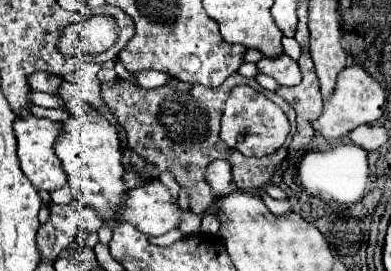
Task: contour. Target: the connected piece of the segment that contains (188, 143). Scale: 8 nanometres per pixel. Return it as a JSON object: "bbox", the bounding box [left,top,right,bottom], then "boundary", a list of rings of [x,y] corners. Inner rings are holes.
{"bbox":[101,73,297,213],"boundary":[[[235,73],[219,87],[191,85],[191,83],[181,83],[181,81],[173,79],[163,87],[143,89],[143,87],[135,87],[123,79],[115,79],[115,81],[107,81],[101,85],[101,95],[103,95],[105,105],[113,113],[113,117],[125,129],[127,145],[135,153],[145,157],[149,163],[157,165],[157,169],[153,171],[151,177],[159,177],[163,171],[175,173],[177,183],[189,187],[189,191],[191,191],[189,209],[193,213],[203,213],[217,203],[217,195],[213,195],[213,191],[209,189],[209,185],[205,181],[207,163],[213,163],[217,157],[229,161],[231,171],[233,171],[233,187],[247,191],[247,193],[259,193],[259,191],[263,191],[263,187],[267,187],[273,181],[275,171],[281,167],[283,159],[287,157],[287,147],[291,143],[291,137],[297,131],[295,109],[277,93],[261,90],[265,97],[269,97],[273,103],[277,103],[289,117],[289,121],[291,121],[289,139],[285,141],[285,145],[279,151],[275,151],[273,155],[261,157],[261,159],[249,159],[249,157],[243,157],[239,151],[229,149],[219,139],[219,121],[221,121],[221,115],[225,109],[225,101],[227,101],[231,89],[237,85],[249,85],[259,91],[259,83],[255,79],[245,78],[239,73]],[[173,87],[181,87],[181,89],[173,89]]]}

